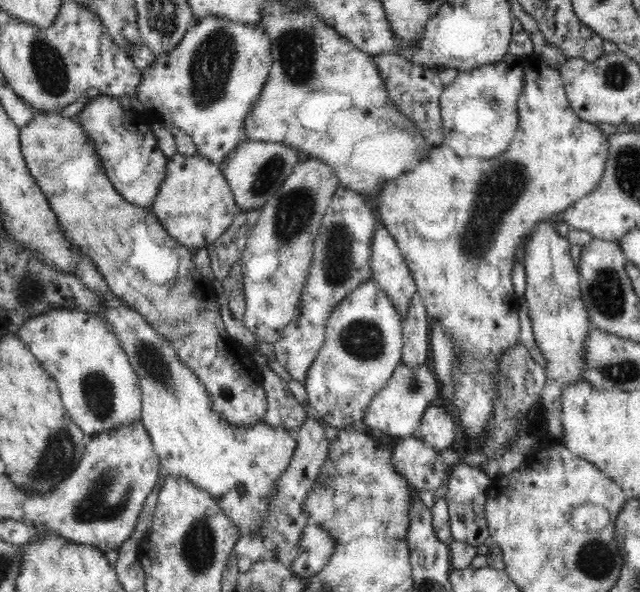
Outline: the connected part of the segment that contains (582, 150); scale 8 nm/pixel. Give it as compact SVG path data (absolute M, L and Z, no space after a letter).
M536 55L524 59L523 68L524 83L518 100L519 124L512 145L509 145L504 153L496 155L492 159L460 159L460 155L456 155L456 152L450 149L449 145L432 147L430 159L424 159L424 161L416 163L408 171L396 171L398 175L392 177L392 179L386 179L382 183L382 191L376 195L374 200L371 200L374 209L377 211L377 217L381 219L381 224L384 224L388 228L390 235L398 242L398 247L412 272L417 292L426 306L430 320L436 320L440 323L450 350L456 353L456 357L451 361L454 374L453 401L454 405L459 409L461 427L471 445L475 445L476 439L480 439L486 433L488 423L494 417L494 399L500 397L499 393L497 393L499 391L499 382L495 379L494 374L498 371L498 368L496 368L499 365L498 361L501 359L503 352L521 343L518 313L520 300L514 294L514 286L512 286L512 267L514 267L515 261L519 260L519 252L523 249L522 247L531 229L540 220L553 216L559 217L565 209L568 209L576 201L580 201L582 197L586 197L588 193L592 193L598 187L598 183L604 177L604 169L606 169L606 161L608 161L608 151L610 151L610 142L608 142L606 133L600 130L596 124L580 120L576 112L571 108L565 92L564 82L562 81L560 72L556 68L546 65L546 62Z

